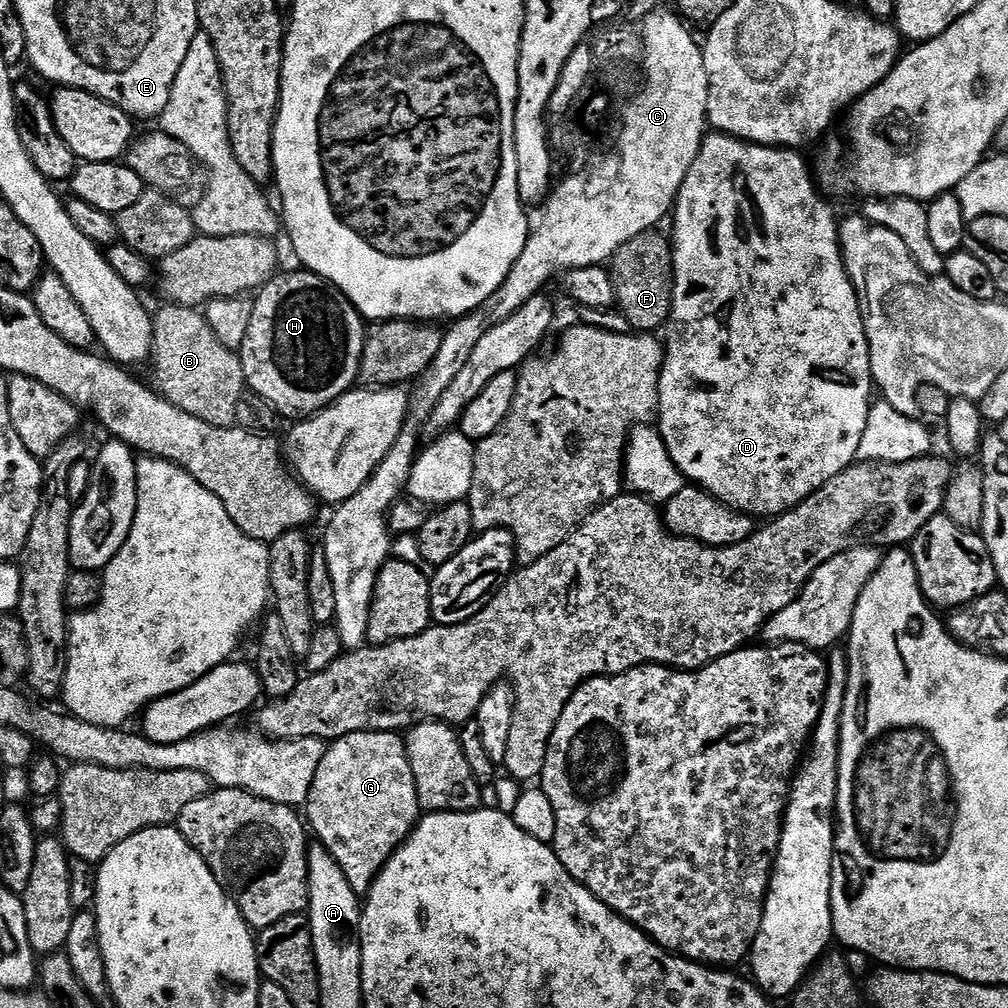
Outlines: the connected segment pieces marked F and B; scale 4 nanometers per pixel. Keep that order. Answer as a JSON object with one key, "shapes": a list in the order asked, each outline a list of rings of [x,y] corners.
{"shapes":[[[[660,230],[638,234],[638,238],[630,238],[626,246],[617,250],[610,261],[618,312],[628,319],[627,327],[640,334],[655,333],[655,328],[663,324],[665,327],[672,314],[674,244],[665,233],[664,236]]],[[[164,306],[160,313],[155,313],[152,322],[152,355],[150,357],[150,364],[156,367],[156,384],[159,395],[168,400],[178,410],[186,414],[198,418],[202,422],[206,422],[215,428],[230,428],[236,424],[236,407],[241,398],[246,395],[246,381],[244,379],[244,362],[233,349],[222,346],[222,342],[218,342],[218,338],[214,338],[214,330],[210,330],[210,326],[206,322],[203,311],[194,308],[182,308],[179,306]]]]}

